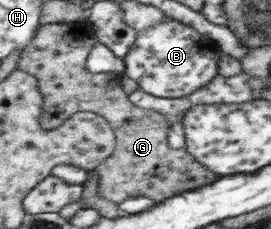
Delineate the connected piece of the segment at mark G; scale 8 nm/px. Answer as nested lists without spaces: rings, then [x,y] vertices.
[[[88,21],[73,22],[72,24],[48,24],[42,26],[28,48],[21,51],[16,67],[17,70],[23,70],[29,75],[41,77],[41,89],[45,89],[45,129],[57,129],[68,120],[68,117],[83,110],[101,115],[111,123],[113,129],[116,129],[118,150],[113,153],[111,159],[105,160],[105,165],[96,168],[100,174],[97,195],[118,204],[137,196],[147,196],[155,202],[161,202],[183,192],[212,184],[217,180],[219,175],[205,168],[201,162],[192,157],[187,149],[169,147],[168,135],[171,125],[168,123],[168,119],[155,110],[137,107],[132,101],[129,101],[127,93],[123,93],[120,83],[121,72],[91,73],[87,69],[88,55],[91,47],[97,41],[95,28]]]

